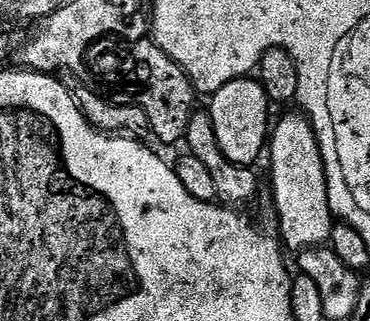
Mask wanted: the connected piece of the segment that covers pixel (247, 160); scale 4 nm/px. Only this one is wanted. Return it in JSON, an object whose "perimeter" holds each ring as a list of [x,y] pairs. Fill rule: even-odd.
{"perimeter":[[[241,77],[225,83],[213,95],[213,104],[207,107],[207,113],[215,125],[215,137],[219,149],[223,149],[225,158],[230,163],[244,167],[253,167],[256,159],[262,158],[271,135],[271,118],[269,119],[270,92],[262,89],[260,82],[253,77]]]}

